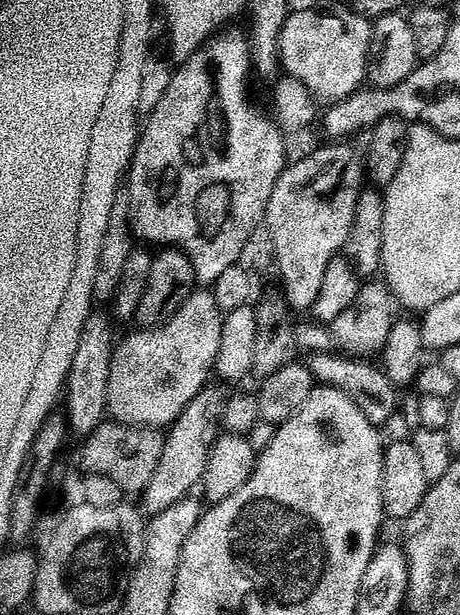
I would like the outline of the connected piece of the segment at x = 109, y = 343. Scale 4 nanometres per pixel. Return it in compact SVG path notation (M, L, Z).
M92 320L86 323L82 339L74 357L74 368L70 371L68 385L64 391L64 406L70 413L70 426L81 436L94 433L107 417L106 397L110 379L110 359L116 349L116 337L110 331L111 323L107 320Z

